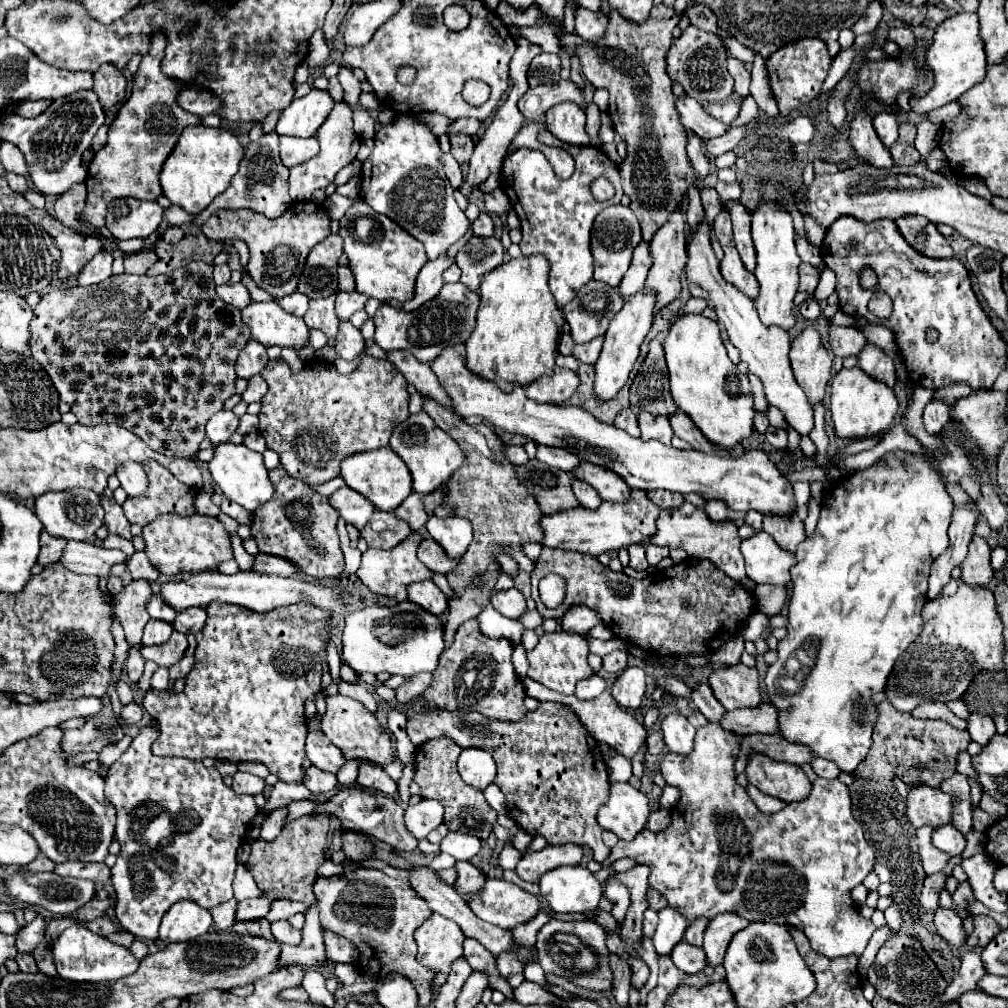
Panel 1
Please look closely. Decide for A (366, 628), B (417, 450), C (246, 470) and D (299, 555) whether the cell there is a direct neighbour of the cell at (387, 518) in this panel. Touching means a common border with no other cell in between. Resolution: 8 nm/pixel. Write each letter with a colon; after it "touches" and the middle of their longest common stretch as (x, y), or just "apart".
A: apart
B: apart
C: apart
D: apart

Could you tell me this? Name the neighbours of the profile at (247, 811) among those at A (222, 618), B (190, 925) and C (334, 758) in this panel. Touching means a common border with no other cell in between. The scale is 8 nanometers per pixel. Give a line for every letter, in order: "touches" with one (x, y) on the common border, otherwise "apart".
A: touches (169, 756)
B: touches (177, 902)
C: apart

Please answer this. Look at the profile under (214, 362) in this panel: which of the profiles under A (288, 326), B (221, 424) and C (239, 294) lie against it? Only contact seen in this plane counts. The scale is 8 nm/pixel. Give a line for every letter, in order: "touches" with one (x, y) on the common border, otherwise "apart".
A: touches (245, 324)
B: touches (209, 419)
C: touches (225, 301)

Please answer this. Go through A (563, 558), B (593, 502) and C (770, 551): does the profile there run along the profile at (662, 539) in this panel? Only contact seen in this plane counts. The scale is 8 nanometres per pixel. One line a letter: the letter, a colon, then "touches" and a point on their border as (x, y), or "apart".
A: touches (715, 567)
B: apart
C: touches (742, 559)

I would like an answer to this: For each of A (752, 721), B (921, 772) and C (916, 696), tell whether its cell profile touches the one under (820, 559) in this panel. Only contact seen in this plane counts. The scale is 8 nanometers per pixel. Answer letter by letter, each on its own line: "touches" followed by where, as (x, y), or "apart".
A: touches (777, 714)
B: touches (872, 739)
C: touches (908, 647)

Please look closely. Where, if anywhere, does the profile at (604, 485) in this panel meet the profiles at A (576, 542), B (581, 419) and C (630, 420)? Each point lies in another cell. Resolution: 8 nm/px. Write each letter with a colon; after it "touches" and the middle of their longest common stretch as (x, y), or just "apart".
A: touches (619, 501)
B: touches (610, 470)
C: apart

